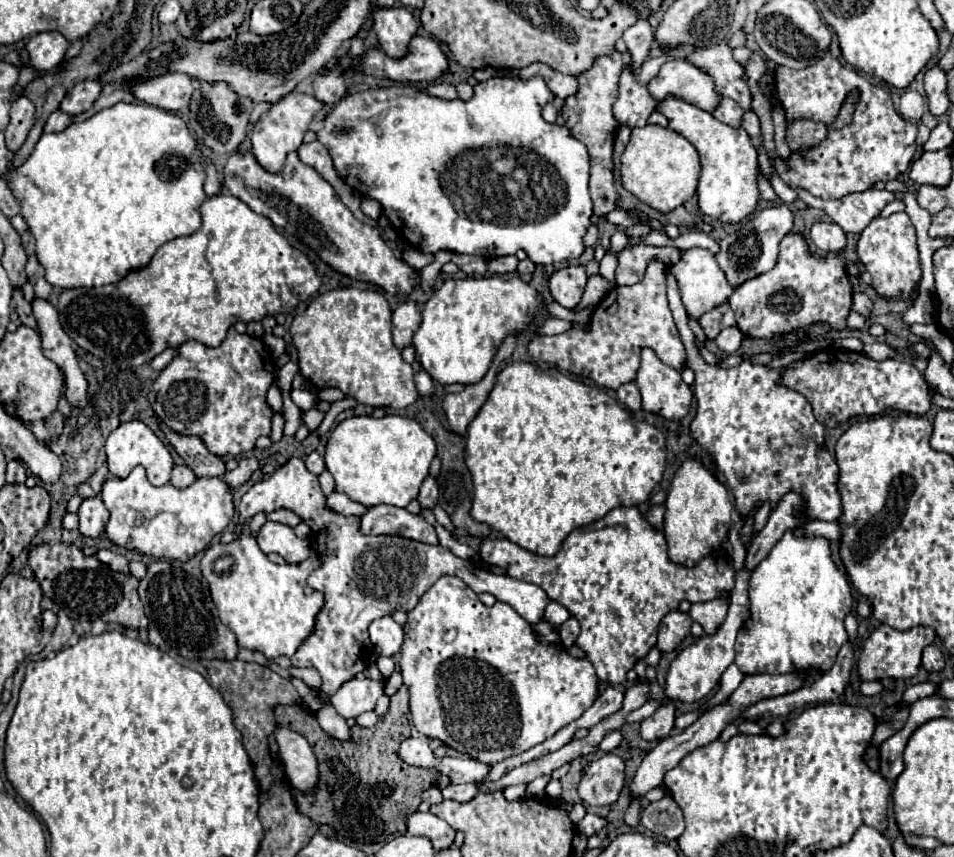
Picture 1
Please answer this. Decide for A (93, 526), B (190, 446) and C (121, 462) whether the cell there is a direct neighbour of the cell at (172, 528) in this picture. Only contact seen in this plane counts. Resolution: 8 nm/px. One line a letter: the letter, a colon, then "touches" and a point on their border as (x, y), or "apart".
A: touches (107, 512)
B: touches (210, 477)
C: touches (145, 474)

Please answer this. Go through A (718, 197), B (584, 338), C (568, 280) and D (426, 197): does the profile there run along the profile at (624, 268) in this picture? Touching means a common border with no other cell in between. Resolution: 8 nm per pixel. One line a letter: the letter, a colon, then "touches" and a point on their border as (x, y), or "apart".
A: apart
B: touches (645, 273)
C: apart
D: apart

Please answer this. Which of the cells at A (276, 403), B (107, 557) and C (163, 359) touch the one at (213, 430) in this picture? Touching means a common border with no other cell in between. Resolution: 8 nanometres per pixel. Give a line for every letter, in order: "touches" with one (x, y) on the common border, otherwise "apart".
A: touches (266, 400)
B: apart
C: touches (169, 363)

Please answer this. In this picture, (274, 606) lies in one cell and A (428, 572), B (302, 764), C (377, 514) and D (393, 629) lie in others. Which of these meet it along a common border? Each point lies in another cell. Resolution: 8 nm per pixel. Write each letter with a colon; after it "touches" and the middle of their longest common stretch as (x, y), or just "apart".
A: touches (318, 591)
B: apart
C: apart
D: apart

